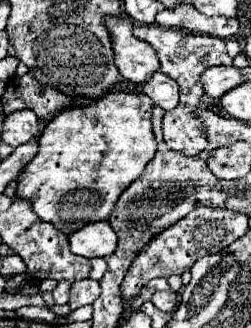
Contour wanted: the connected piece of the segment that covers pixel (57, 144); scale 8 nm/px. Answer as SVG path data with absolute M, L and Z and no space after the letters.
M109 92L101 100L95 100L91 106L73 108L57 114L45 126L39 138L37 156L25 166L19 176L17 196L33 200L33 212L65 234L71 234L89 222L107 220L121 192L143 174L147 162L155 156L157 142L151 130L153 106L155 102L145 94Z

